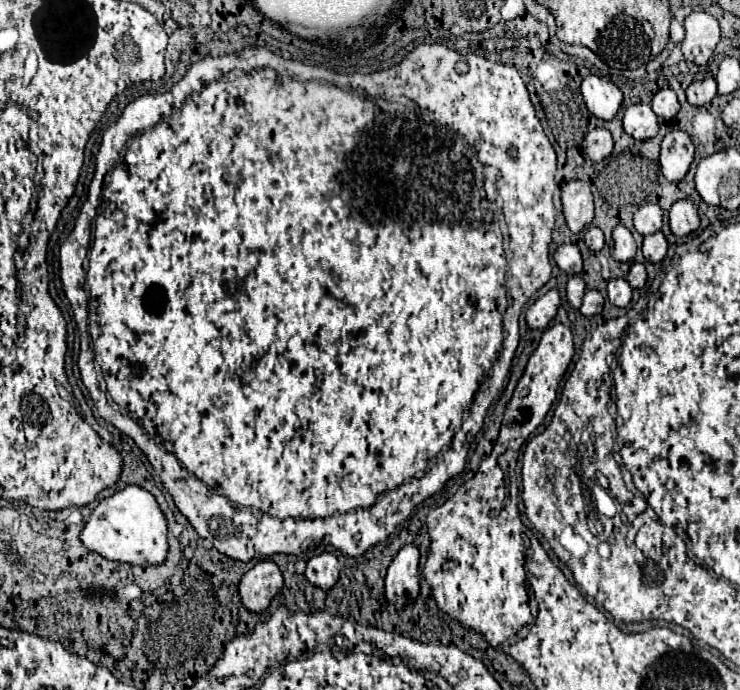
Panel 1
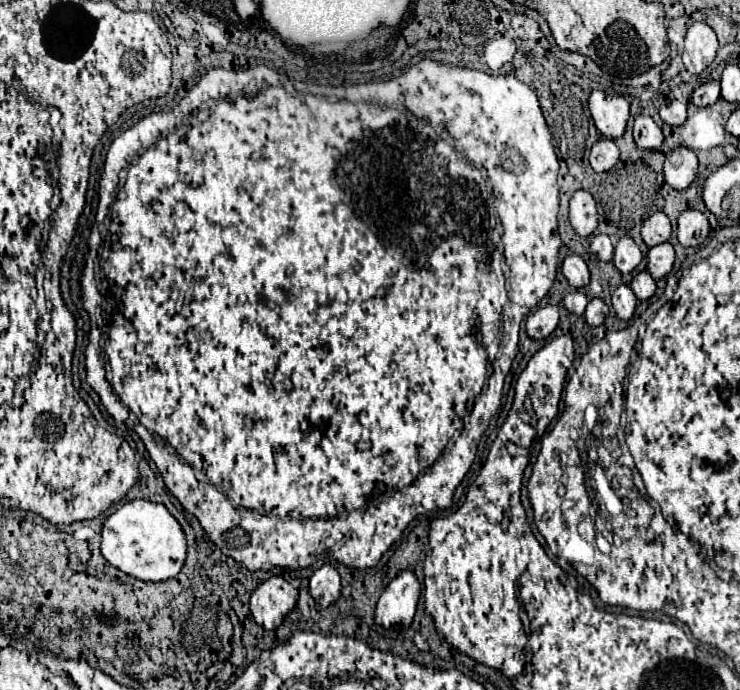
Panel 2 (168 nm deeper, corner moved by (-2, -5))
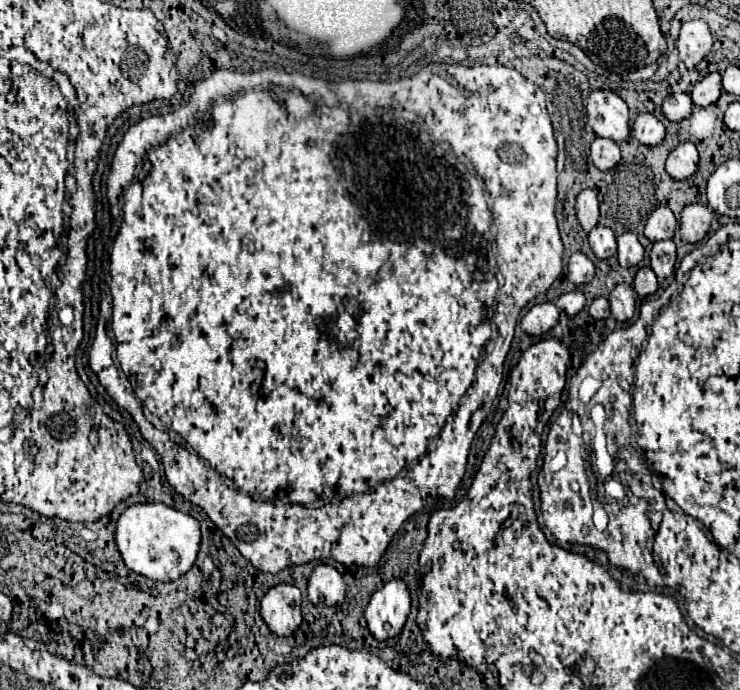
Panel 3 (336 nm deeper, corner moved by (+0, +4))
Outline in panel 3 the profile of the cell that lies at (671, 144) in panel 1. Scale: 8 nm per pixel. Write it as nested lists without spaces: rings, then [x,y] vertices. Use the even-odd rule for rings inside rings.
[[[683,142],[677,148],[673,148],[673,152],[667,158],[667,174],[675,180],[685,180],[691,178],[697,170],[699,164],[699,154],[693,142]]]

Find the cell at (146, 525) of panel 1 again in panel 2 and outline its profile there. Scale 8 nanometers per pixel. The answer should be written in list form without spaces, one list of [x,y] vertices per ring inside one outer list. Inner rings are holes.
[[[133,499],[111,513],[101,531],[101,555],[123,573],[141,581],[165,581],[179,573],[185,561],[185,535],[177,519],[161,503]]]

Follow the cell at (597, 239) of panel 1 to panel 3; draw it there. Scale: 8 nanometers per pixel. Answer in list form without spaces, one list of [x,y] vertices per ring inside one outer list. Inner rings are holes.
[[[595,226],[595,228],[589,232],[589,244],[591,244],[595,256],[601,258],[601,260],[611,258],[611,256],[617,252],[615,234],[613,234],[611,228],[605,228],[605,226]]]

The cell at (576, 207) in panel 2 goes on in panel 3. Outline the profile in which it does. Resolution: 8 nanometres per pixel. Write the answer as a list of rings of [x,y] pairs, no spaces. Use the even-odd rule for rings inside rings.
[[[583,190],[577,196],[577,218],[585,232],[591,232],[599,222],[599,200],[593,190]]]

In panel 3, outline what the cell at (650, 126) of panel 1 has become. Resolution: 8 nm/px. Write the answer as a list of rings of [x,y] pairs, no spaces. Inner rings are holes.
[[[639,114],[633,124],[635,138],[645,146],[657,146],[665,140],[665,126],[653,114]]]

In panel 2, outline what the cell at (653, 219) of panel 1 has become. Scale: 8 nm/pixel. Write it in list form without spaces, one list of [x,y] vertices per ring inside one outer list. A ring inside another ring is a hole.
[[[657,211],[657,213],[653,213],[651,217],[647,217],[643,221],[641,237],[647,243],[647,247],[665,243],[669,239],[669,235],[671,235],[671,223],[669,223],[669,219],[667,219],[665,213]]]

